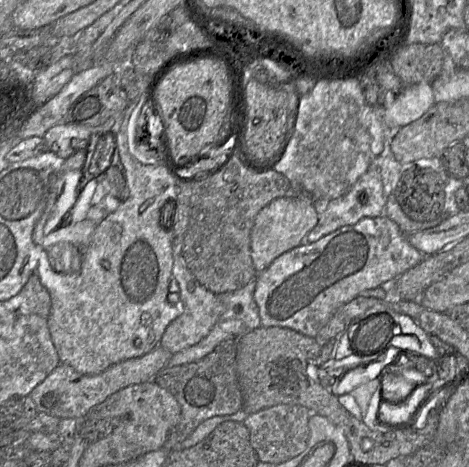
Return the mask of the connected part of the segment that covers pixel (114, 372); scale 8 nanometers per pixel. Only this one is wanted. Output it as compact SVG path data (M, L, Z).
M157 346L140 357L123 360L95 375L80 374L71 366L60 363L31 391L29 396L35 403L38 413L45 413L60 419L82 419L90 409L115 392L130 385L153 381L154 376L167 367L172 355L161 346Z

